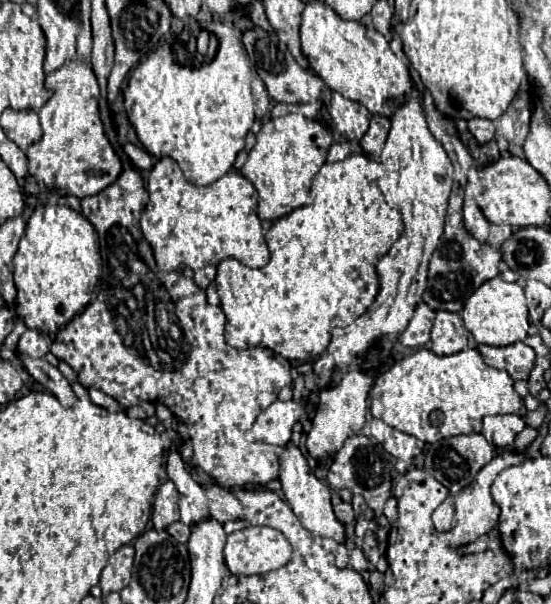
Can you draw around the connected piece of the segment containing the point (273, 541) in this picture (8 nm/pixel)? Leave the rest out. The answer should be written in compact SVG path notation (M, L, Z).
M245 527L227 537L225 561L233 575L263 575L283 567L291 559L291 547L285 535L273 527Z

